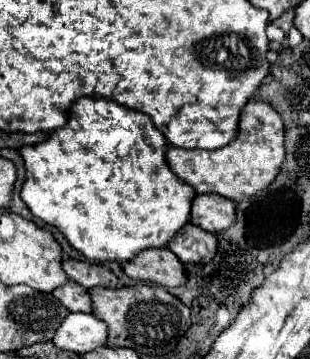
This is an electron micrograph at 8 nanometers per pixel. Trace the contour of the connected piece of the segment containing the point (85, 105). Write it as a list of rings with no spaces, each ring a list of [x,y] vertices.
[[[81,96],[81,100],[71,104],[65,128],[59,128],[37,146],[21,146],[25,162],[21,200],[35,218],[55,226],[87,260],[115,260],[125,264],[141,250],[167,246],[167,242],[189,222],[195,192],[165,164],[165,150],[165,136],[153,128],[153,122],[143,112],[133,112],[121,104],[113,104],[113,100]]]

